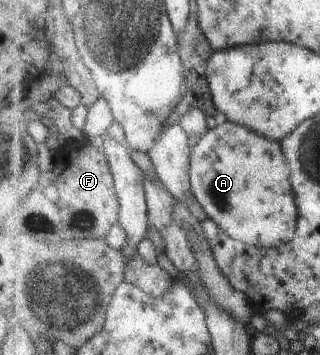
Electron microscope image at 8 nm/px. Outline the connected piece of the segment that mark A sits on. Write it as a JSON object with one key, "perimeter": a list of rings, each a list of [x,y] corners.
{"perimeter":[[[221,119],[219,125],[215,128],[211,128],[207,131],[200,141],[193,147],[192,153],[192,191],[194,195],[199,200],[199,203],[203,206],[203,209],[209,215],[209,218],[213,219],[227,235],[238,239],[239,241],[244,241],[251,246],[264,247],[265,249],[281,248],[283,243],[289,243],[295,239],[295,233],[298,232],[298,226],[300,223],[300,207],[297,205],[297,196],[295,187],[293,187],[293,168],[289,157],[285,155],[285,148],[283,147],[283,142],[276,142],[259,132],[250,128],[250,126],[245,127],[243,124],[238,124],[235,122],[227,121],[227,119]]]}

